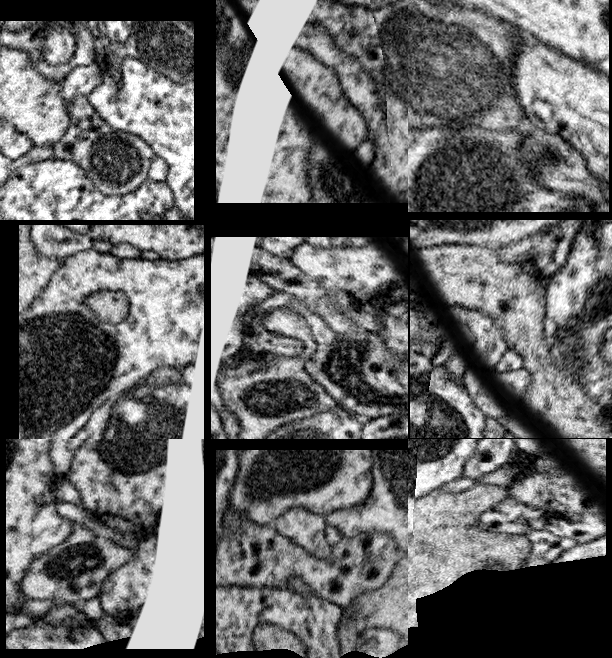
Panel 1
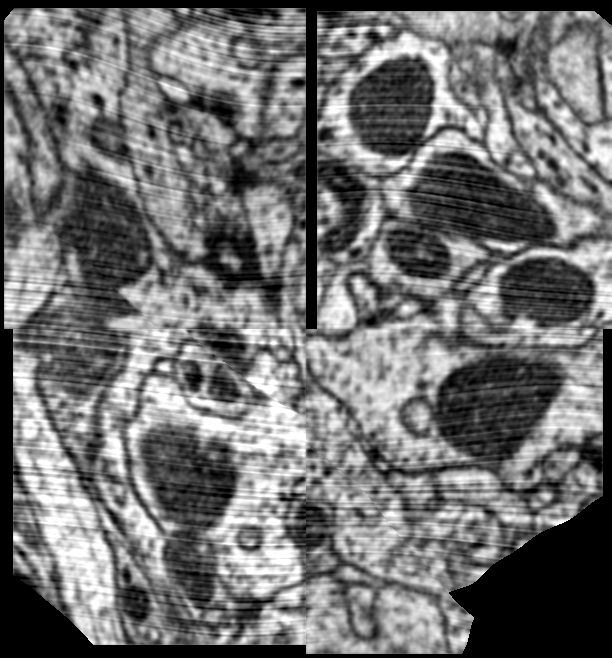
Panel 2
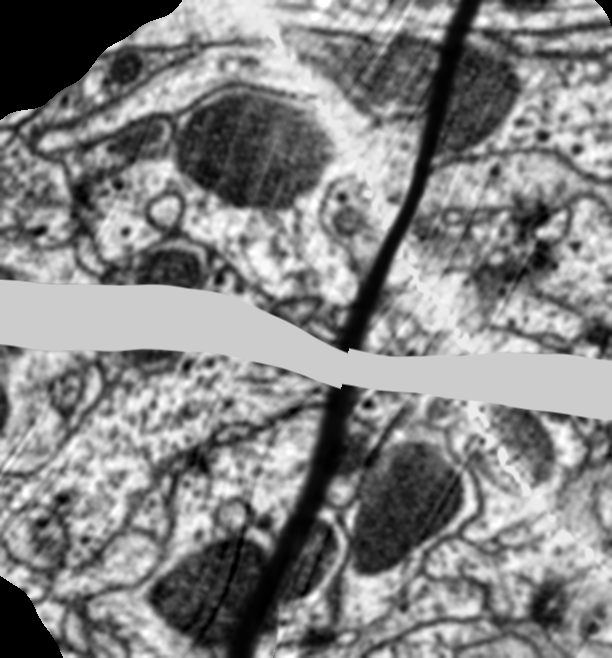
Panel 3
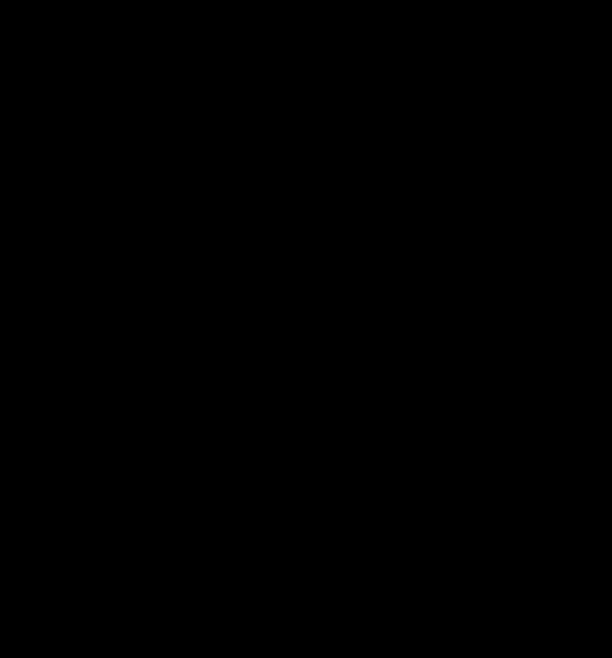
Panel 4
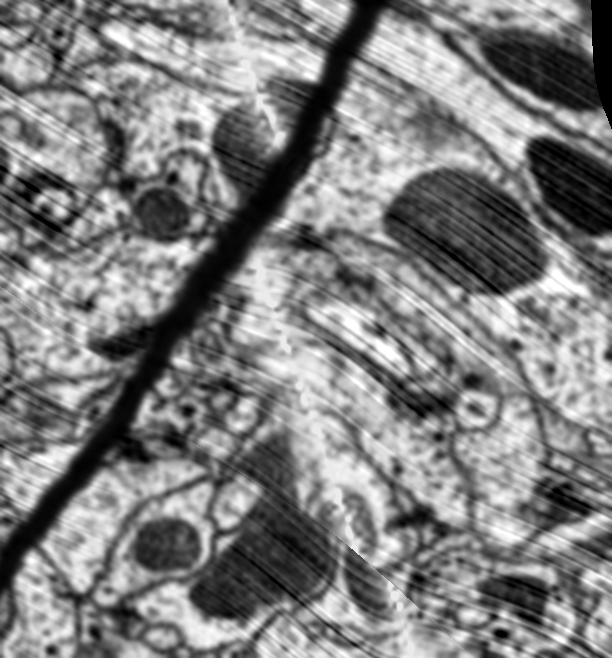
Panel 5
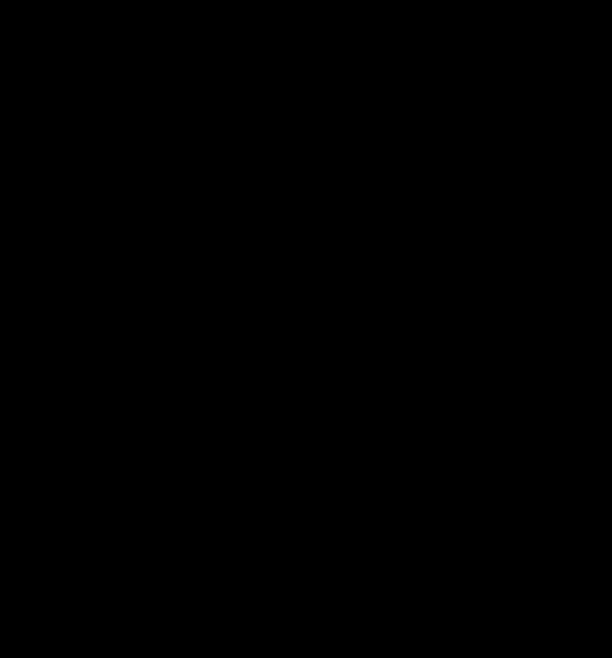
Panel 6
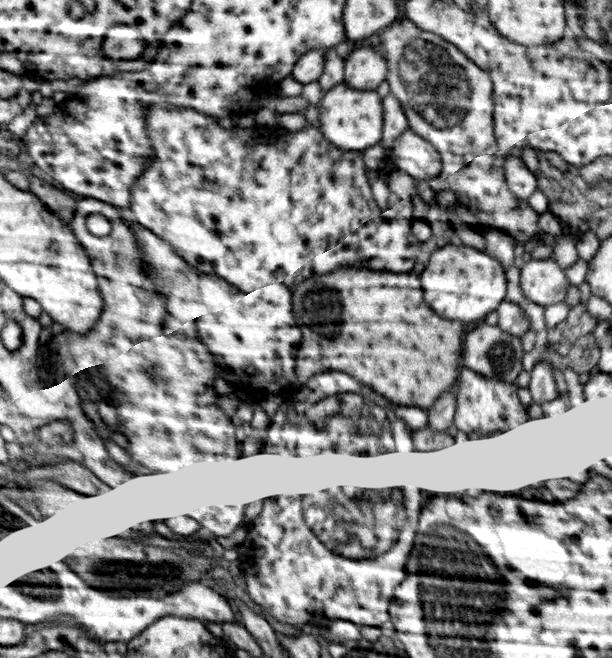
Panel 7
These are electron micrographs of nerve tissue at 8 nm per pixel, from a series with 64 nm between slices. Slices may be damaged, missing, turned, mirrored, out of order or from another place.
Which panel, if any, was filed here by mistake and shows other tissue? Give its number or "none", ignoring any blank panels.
7

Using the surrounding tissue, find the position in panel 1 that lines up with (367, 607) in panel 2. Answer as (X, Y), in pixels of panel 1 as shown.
(4, 141)

